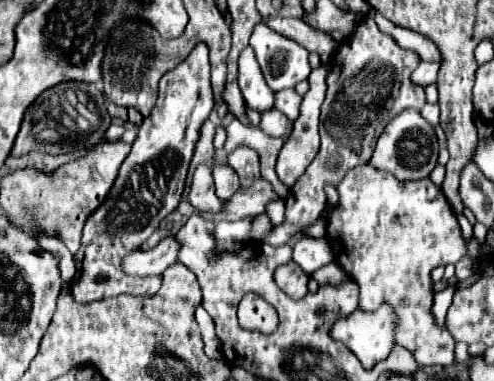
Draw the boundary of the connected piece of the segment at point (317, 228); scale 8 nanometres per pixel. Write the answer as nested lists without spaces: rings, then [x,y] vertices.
[[[319,218],[313,225],[305,228],[303,232],[313,238],[321,238],[326,235],[326,220]]]

